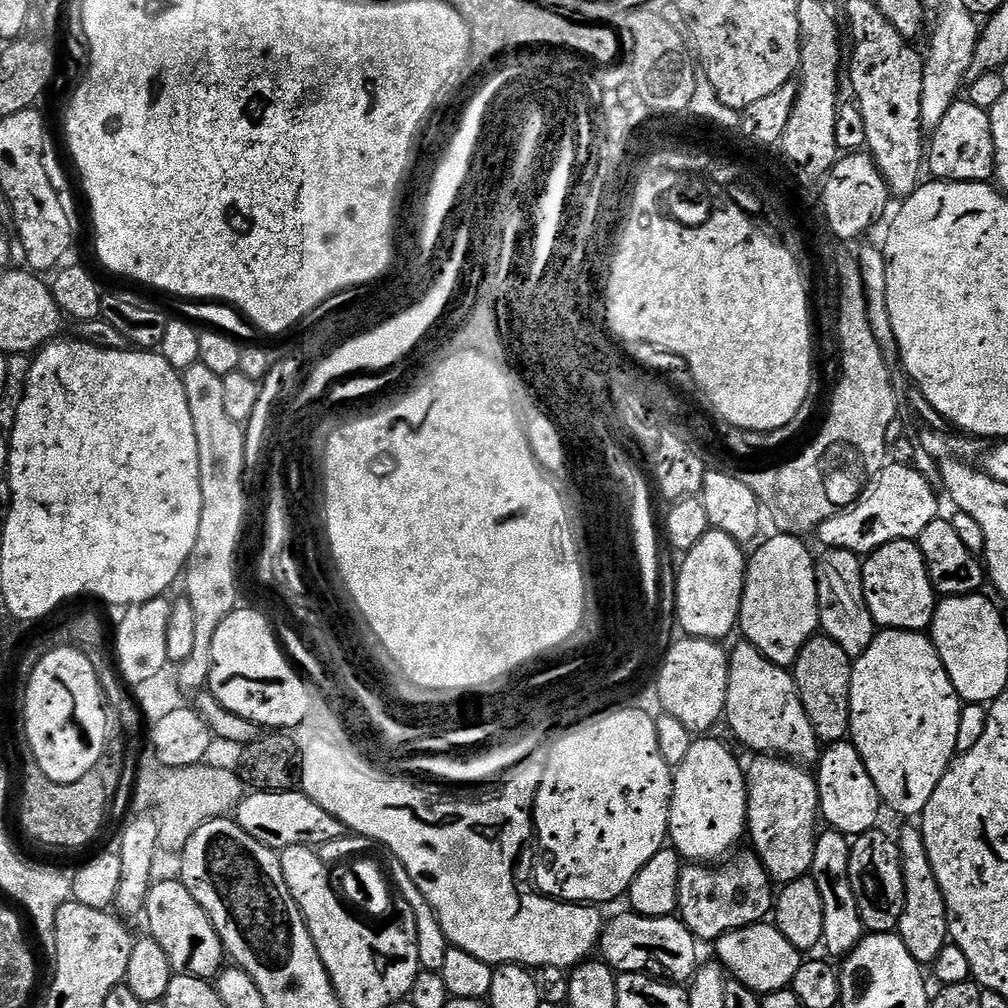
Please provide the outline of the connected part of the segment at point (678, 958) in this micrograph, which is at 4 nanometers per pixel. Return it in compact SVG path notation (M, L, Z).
M625 910L621 916L605 923L604 931L600 934L598 952L599 955L604 955L601 956L603 963L617 973L649 972L659 974L668 982L688 982L695 976L698 967L696 947L696 937L683 920L675 915L642 916Z

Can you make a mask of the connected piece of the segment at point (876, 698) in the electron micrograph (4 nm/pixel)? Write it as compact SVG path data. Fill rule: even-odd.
M886 628L877 631L876 637L870 642L870 646L860 656L855 657L852 665L852 681L850 682L850 722L848 731L850 733L850 742L858 750L874 786L878 790L881 801L888 804L900 816L904 818L916 818L923 813L925 806L930 802L934 790L938 790L938 782L946 774L946 770L951 766L954 757L957 755L956 743L958 742L958 726L962 701L960 695L954 690L950 678L946 674L946 666L938 654L935 644L924 632L907 632L901 628Z

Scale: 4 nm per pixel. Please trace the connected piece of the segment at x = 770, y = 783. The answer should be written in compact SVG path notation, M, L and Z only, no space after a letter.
M760 754L757 755L755 759L756 761L754 761L753 764L750 766L747 765L746 768L746 779L748 781L748 822L746 825L746 832L747 835L750 837L750 840L752 836L753 845L751 844L751 847L754 849L756 855L760 857L760 861L762 861L762 863L764 864L764 869L768 871L769 876L772 877L773 881L775 881L777 885L783 886L785 884L789 884L790 882L794 882L795 880L801 880L803 876L809 875L809 873L811 873L812 871L812 863L814 862L814 850L816 849L816 838L818 835L818 827L816 828L816 820L818 824L818 817L820 816L820 795L818 794L818 786L816 785L815 775L813 775L811 771L807 772L807 770L804 769L807 767L801 766L799 763L793 762L787 758L781 758L775 754Z

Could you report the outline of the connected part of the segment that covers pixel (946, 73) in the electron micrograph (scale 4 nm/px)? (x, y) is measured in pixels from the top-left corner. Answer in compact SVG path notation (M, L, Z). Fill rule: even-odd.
M959 2L945 3L944 7L939 9L937 16L940 17L932 28L932 49L924 56L924 77L922 78L920 122L928 130L935 130L938 127L942 118L946 118L946 112L950 110L950 106L955 104L961 95L982 31L981 21Z

